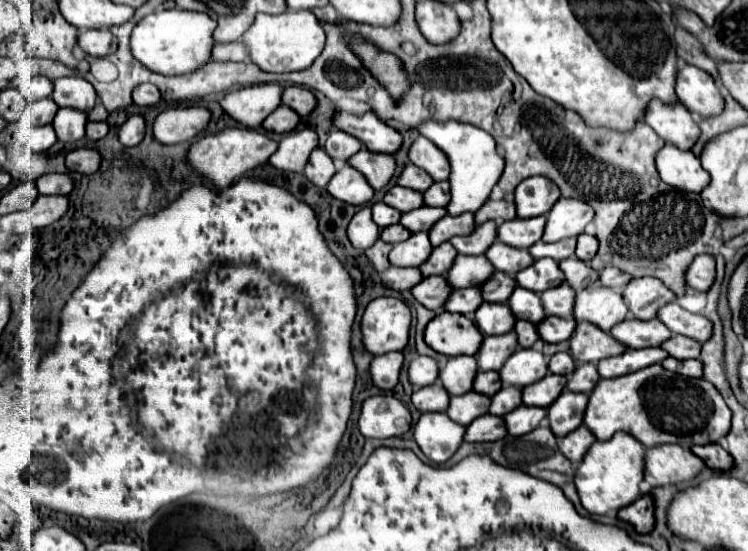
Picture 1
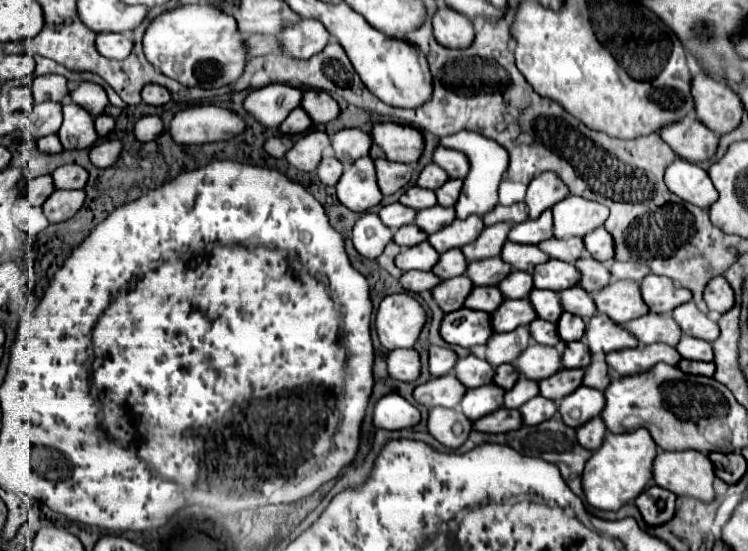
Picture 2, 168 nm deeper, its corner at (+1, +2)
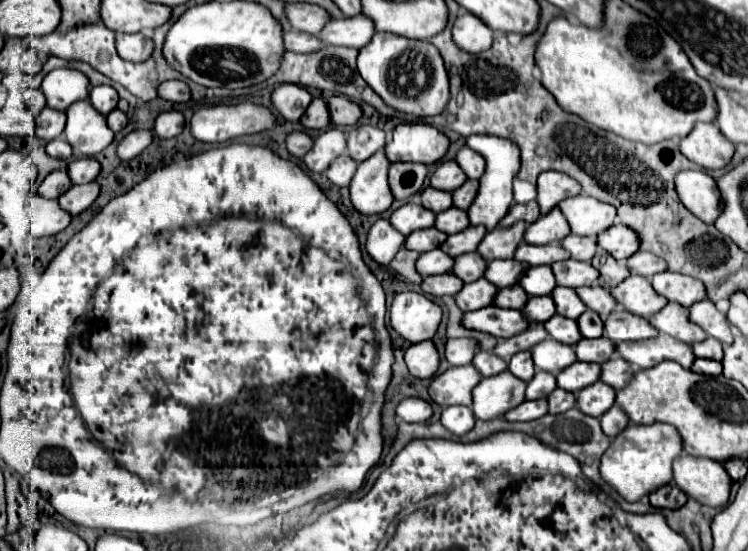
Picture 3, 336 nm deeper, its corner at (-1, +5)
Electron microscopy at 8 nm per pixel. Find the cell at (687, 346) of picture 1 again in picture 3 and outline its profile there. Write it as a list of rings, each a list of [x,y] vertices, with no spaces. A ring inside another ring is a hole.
[[[706,337],[700,343],[694,343],[692,351],[694,351],[696,357],[706,357],[706,359],[722,361],[722,343],[716,341],[716,339],[712,339],[712,337]]]

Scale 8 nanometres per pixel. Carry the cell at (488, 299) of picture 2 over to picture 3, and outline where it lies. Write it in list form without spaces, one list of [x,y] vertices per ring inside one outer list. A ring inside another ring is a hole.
[[[512,285],[496,291],[494,305],[502,309],[520,309],[520,305],[524,305],[526,299],[528,295],[524,295],[524,289],[520,289],[520,285]]]

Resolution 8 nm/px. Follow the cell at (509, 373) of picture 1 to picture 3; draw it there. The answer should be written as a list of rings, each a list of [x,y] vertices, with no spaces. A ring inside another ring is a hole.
[[[546,339],[538,345],[534,345],[530,353],[534,359],[534,367],[540,371],[548,371],[552,375],[560,373],[562,369],[566,369],[568,365],[572,365],[576,361],[572,347],[568,347],[560,341],[552,341],[552,339]]]

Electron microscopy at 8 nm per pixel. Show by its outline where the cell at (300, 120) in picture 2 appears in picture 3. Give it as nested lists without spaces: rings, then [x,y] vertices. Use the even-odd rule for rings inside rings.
[[[316,97],[310,107],[306,109],[306,113],[302,115],[300,123],[306,127],[306,129],[326,129],[330,125],[328,121],[328,107],[324,105],[324,99]]]

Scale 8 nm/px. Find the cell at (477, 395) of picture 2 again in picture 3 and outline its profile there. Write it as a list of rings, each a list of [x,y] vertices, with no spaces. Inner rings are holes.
[[[504,371],[496,377],[488,377],[488,379],[482,379],[474,391],[472,391],[472,411],[476,415],[476,419],[496,419],[500,415],[504,415],[508,409],[514,409],[516,405],[520,405],[524,401],[524,381],[512,377],[512,373]]]

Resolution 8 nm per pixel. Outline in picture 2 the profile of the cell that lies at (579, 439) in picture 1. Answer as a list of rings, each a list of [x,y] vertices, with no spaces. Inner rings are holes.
[[[600,416],[592,418],[590,422],[586,422],[584,426],[578,428],[578,442],[588,450],[600,448],[604,436],[606,436],[606,424],[602,424]]]

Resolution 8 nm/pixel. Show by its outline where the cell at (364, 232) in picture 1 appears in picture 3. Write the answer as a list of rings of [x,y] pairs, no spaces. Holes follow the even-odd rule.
[[[378,219],[368,231],[366,251],[376,263],[388,265],[402,247],[402,243],[404,243],[404,235],[392,229],[392,225],[386,219]]]

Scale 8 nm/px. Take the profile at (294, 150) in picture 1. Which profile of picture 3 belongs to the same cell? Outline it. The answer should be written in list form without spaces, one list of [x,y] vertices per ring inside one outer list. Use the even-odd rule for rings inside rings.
[[[328,127],[314,139],[312,149],[302,157],[302,161],[310,171],[322,173],[324,169],[328,169],[332,159],[336,159],[344,151],[346,151],[346,133],[336,127]]]

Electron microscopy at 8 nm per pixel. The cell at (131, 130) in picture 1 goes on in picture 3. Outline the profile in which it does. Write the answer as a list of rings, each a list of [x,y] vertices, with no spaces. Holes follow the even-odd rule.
[[[166,111],[160,113],[154,121],[154,135],[168,139],[168,137],[176,137],[184,127],[184,115],[178,111]]]

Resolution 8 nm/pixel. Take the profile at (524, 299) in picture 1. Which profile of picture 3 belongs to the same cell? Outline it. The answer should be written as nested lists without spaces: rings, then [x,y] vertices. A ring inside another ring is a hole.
[[[556,287],[556,289],[550,293],[550,297],[554,299],[556,313],[562,315],[562,317],[576,319],[576,317],[580,317],[580,313],[586,311],[586,305],[580,301],[580,297],[576,297],[576,291],[574,291],[574,289]]]

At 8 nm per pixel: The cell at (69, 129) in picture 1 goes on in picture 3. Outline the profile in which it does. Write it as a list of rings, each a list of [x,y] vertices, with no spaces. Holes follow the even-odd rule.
[[[76,101],[66,109],[66,141],[72,145],[74,153],[84,157],[94,157],[114,139],[114,133],[108,129],[104,115],[96,113],[88,101]]]

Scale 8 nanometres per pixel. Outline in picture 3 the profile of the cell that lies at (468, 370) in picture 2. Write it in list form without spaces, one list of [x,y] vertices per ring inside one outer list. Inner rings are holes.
[[[478,351],[472,359],[472,365],[480,371],[482,377],[494,377],[502,371],[506,371],[508,363],[500,357],[496,357],[494,353],[486,353],[486,351]]]

